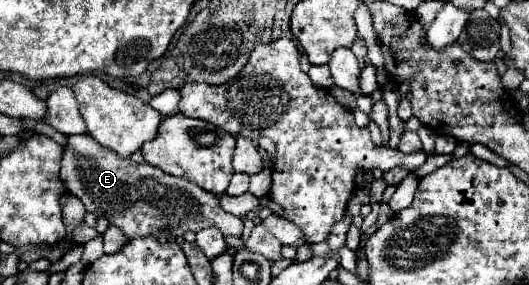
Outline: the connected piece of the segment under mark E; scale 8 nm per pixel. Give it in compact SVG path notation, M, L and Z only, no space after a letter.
M87 133L67 137L61 159L61 179L65 189L77 195L87 211L105 217L109 225L119 227L127 239L153 235L161 241L169 241L187 231L197 233L205 227L217 227L225 237L243 235L243 221L223 211L217 195L187 179L171 177L153 165L119 159L113 151L97 145Z

